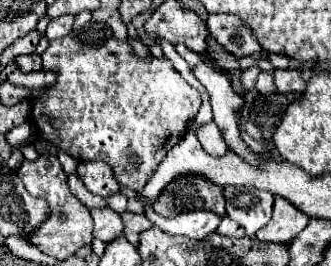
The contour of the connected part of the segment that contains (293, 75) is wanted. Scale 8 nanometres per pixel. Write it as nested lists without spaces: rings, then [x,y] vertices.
[[[275,70],[275,86],[277,86],[277,94],[305,92],[305,82],[301,78],[301,72],[297,70]]]

